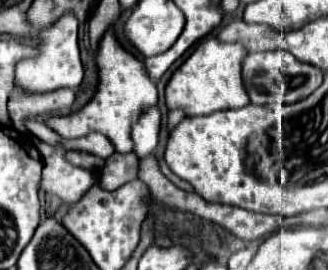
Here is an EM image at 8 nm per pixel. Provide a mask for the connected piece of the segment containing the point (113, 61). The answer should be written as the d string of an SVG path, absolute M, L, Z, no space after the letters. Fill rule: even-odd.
M111 32L103 36L99 42L99 52L97 52L97 66L99 66L99 88L93 100L79 112L63 118L49 118L47 126L51 126L57 134L61 134L67 140L81 138L83 134L89 134L91 130L103 130L107 138L115 142L115 150L119 154L131 154L133 152L133 140L131 140L131 130L137 122L137 118L151 106L157 106L157 88L151 84L151 78L143 74L143 64L123 50L119 42L113 38Z

